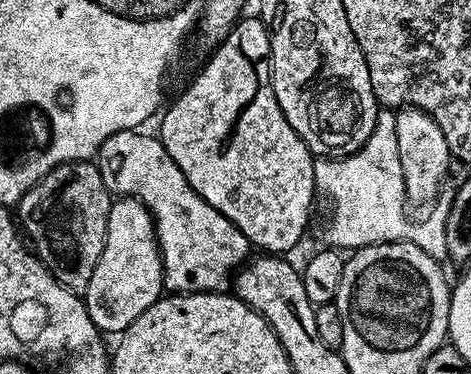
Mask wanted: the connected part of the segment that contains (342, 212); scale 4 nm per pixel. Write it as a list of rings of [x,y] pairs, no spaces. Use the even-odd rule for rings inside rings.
[[[379,112],[376,127],[360,151],[347,157],[315,160],[314,188],[330,200],[327,246],[339,251],[353,251],[389,241],[411,241],[432,258],[446,257],[446,224],[448,211],[454,202],[453,192],[439,192],[429,206],[430,214],[423,221],[413,221],[406,214],[408,202],[404,191],[404,171],[400,171],[393,112]]]

